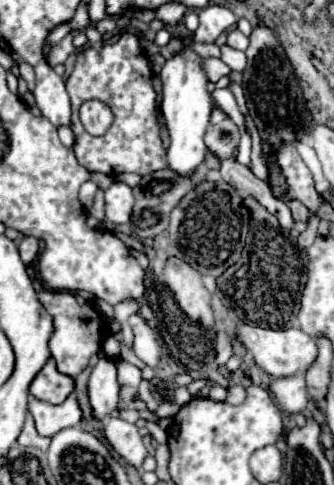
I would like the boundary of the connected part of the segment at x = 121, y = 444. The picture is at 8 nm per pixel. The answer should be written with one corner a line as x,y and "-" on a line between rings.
108,417
104,425
104,435
108,443
114,447
114,451
120,453
130,465
142,465
142,461
148,455
148,449
144,447
144,439
136,425
122,421
118,417

